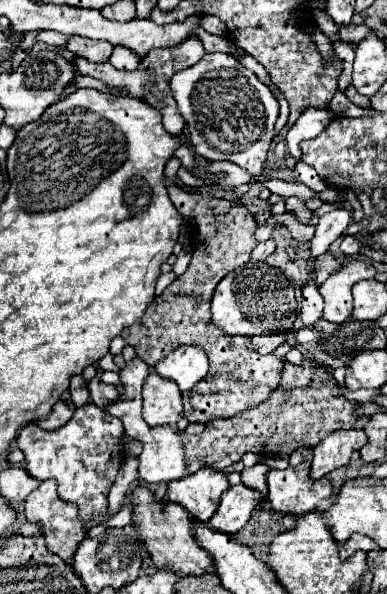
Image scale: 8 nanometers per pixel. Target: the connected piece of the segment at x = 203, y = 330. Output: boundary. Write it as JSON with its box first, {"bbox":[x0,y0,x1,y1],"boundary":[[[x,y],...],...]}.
{"bbox":[122,177,286,423],"boundary":[[[166,177],[164,183],[174,207],[194,225],[194,239],[200,243],[192,251],[192,261],[186,273],[176,277],[160,297],[154,297],[144,317],[140,317],[136,325],[124,329],[122,337],[150,367],[154,367],[164,355],[180,345],[196,345],[204,349],[210,357],[210,371],[194,389],[182,393],[182,401],[184,419],[188,423],[208,423],[212,419],[232,417],[244,409],[254,409],[256,405],[264,403],[272,389],[280,387],[280,373],[286,359],[274,353],[262,357],[252,349],[248,337],[226,335],[210,319],[210,301],[218,281],[222,281],[222,277],[234,271],[238,265],[248,263],[252,249],[258,245],[254,237],[258,223],[250,211],[244,205],[232,205],[226,199],[186,193]]]}

